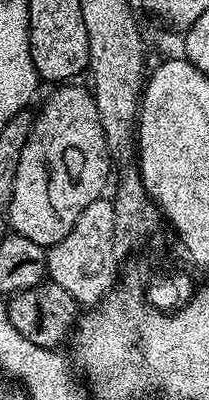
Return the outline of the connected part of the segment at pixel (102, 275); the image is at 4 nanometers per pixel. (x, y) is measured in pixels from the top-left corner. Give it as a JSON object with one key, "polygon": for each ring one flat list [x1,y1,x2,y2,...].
{"polygon":[[102,196,94,200,94,204,86,204,86,208,82,208,82,216,74,220,74,228,70,228,70,232,66,232,66,236,62,236,58,244,47,247,46,253,48,255,47,277,54,284,58,284,58,288,66,288,66,292,70,292,72,299,84,308,92,308,96,303,103,302,117,283,115,280,118,259,114,256,114,208,111,201]]}

